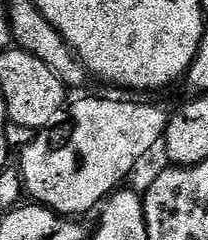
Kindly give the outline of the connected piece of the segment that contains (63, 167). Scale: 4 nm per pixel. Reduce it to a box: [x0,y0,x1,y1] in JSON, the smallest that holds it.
[19,99,170,217]

